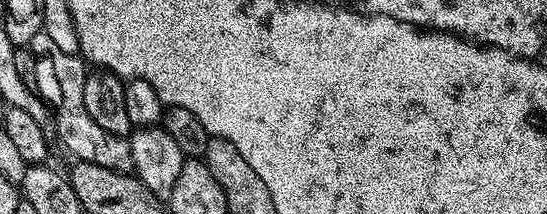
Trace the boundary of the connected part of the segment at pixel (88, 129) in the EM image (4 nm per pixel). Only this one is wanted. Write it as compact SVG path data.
M44 30L34 33L34 37L30 37L27 50L31 51L37 60L50 59L52 75L56 78L57 89L60 90L60 104L54 107L54 123L56 119L56 135L60 138L61 145L70 154L76 155L72 157L79 161L90 161L94 165L102 165L102 169L131 172L132 150L128 139L123 135L106 133L106 129L101 129L95 123L94 117L90 117L90 113L86 113L86 97L82 97L82 93L86 89L89 72L84 71L85 60L80 55L62 53L62 49L58 49L57 43Z

